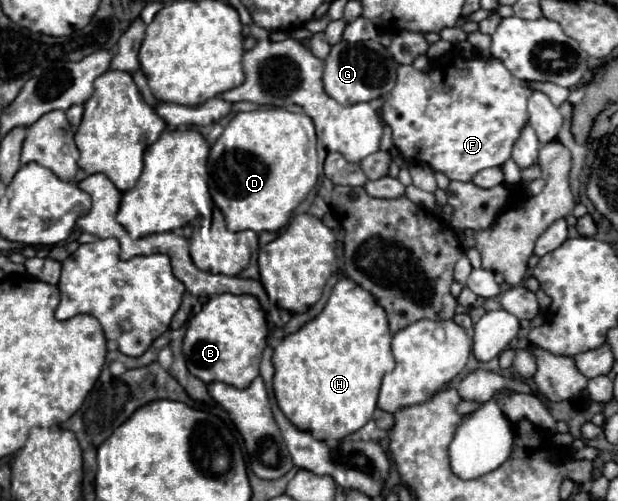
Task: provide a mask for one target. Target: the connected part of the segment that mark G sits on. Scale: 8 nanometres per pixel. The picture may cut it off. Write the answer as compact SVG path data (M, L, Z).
M341 41L331 47L329 57L325 59L323 85L329 97L341 105L353 105L359 101L373 101L381 95L387 95L395 85L397 63L391 53L381 43L365 43L361 49L347 41Z

